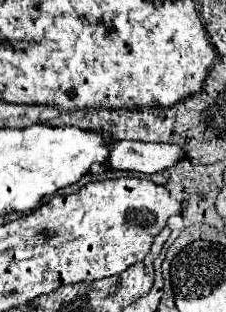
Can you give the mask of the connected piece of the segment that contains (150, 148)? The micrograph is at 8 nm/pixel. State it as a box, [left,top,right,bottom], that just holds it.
[106,140,184,174]

